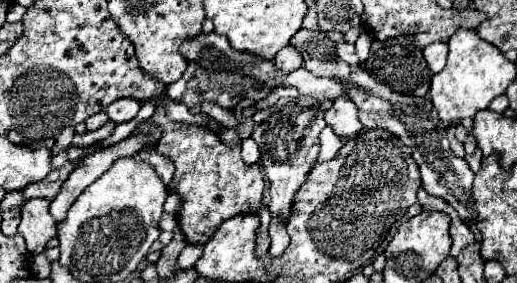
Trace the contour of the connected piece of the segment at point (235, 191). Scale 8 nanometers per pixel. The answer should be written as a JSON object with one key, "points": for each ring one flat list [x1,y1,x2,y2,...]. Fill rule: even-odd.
{"points":[[166,99,156,105,152,121,162,129,162,137,156,143,156,151,174,161,174,179,168,183,170,191,178,191,182,207,178,211,178,223,188,243,206,243,222,221,256,213,262,207,264,179,258,165,246,165,240,157,240,147,230,147,204,125,176,123,166,117]]}

